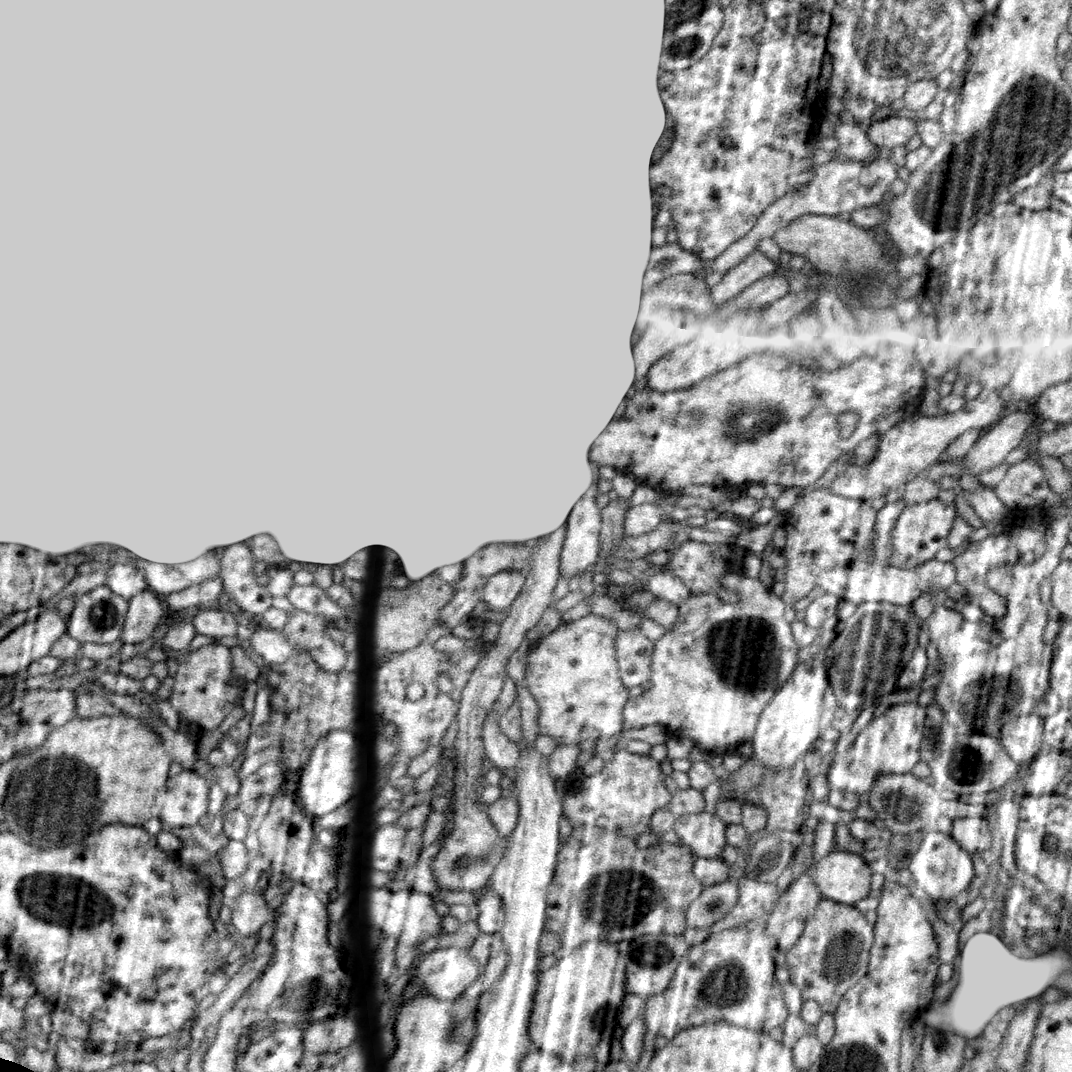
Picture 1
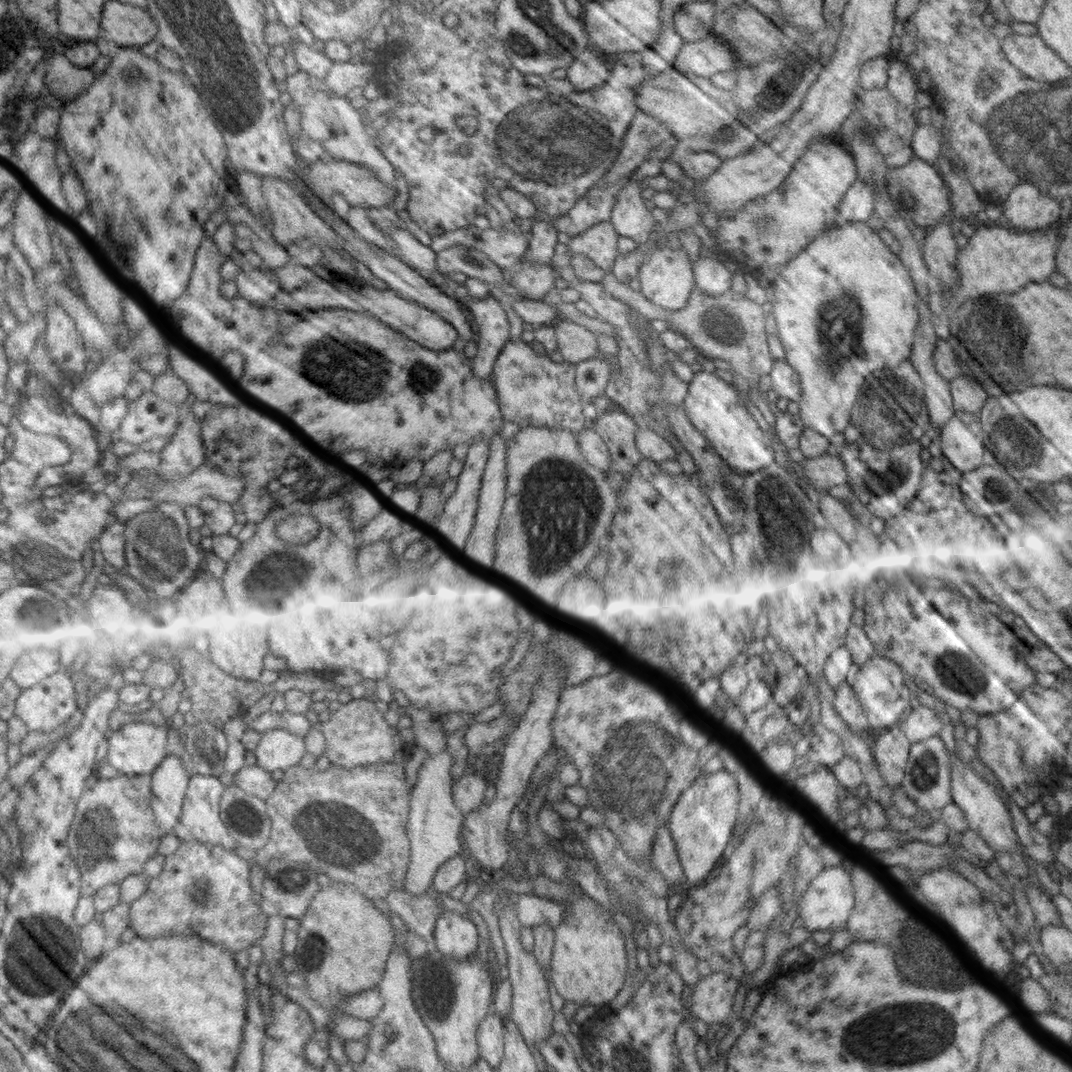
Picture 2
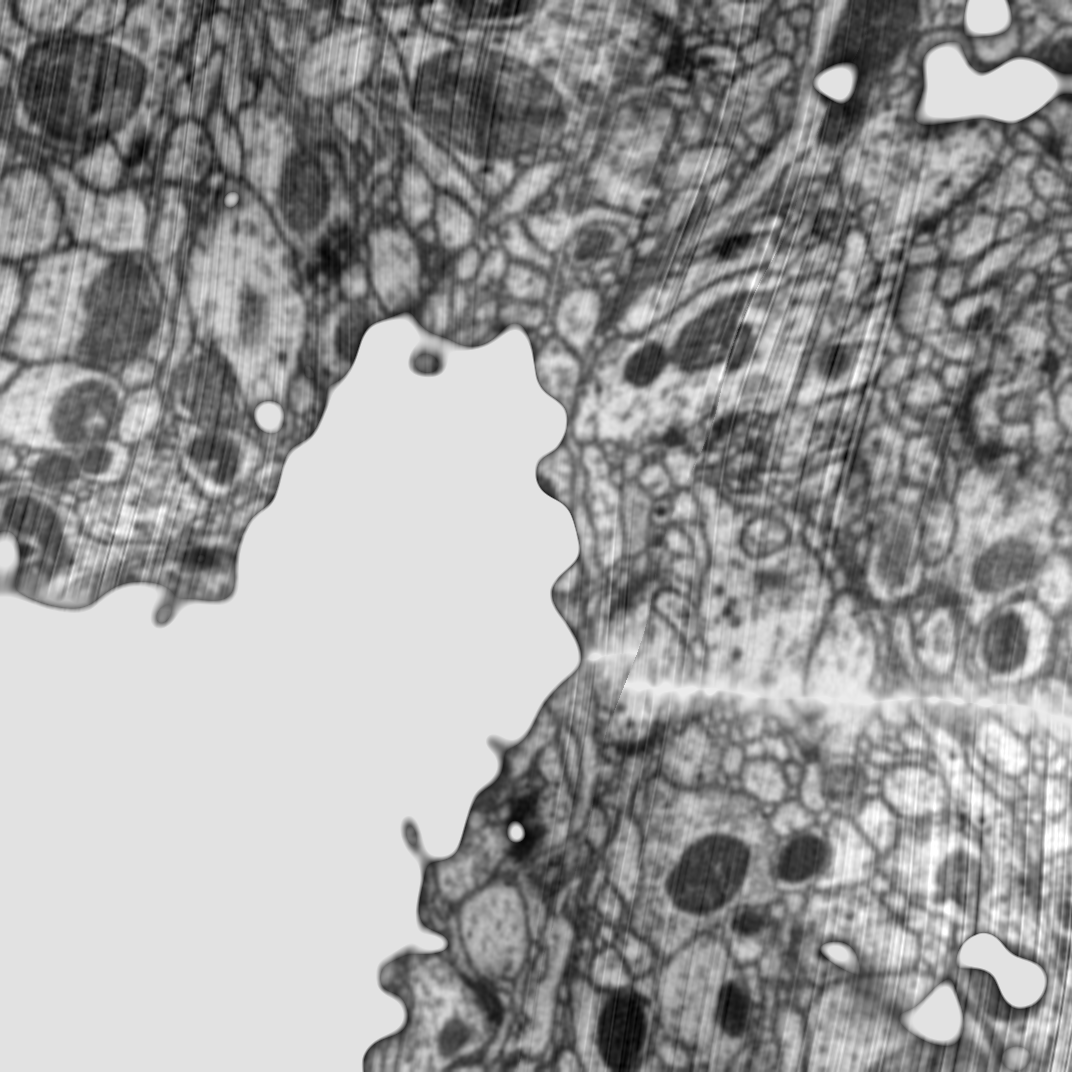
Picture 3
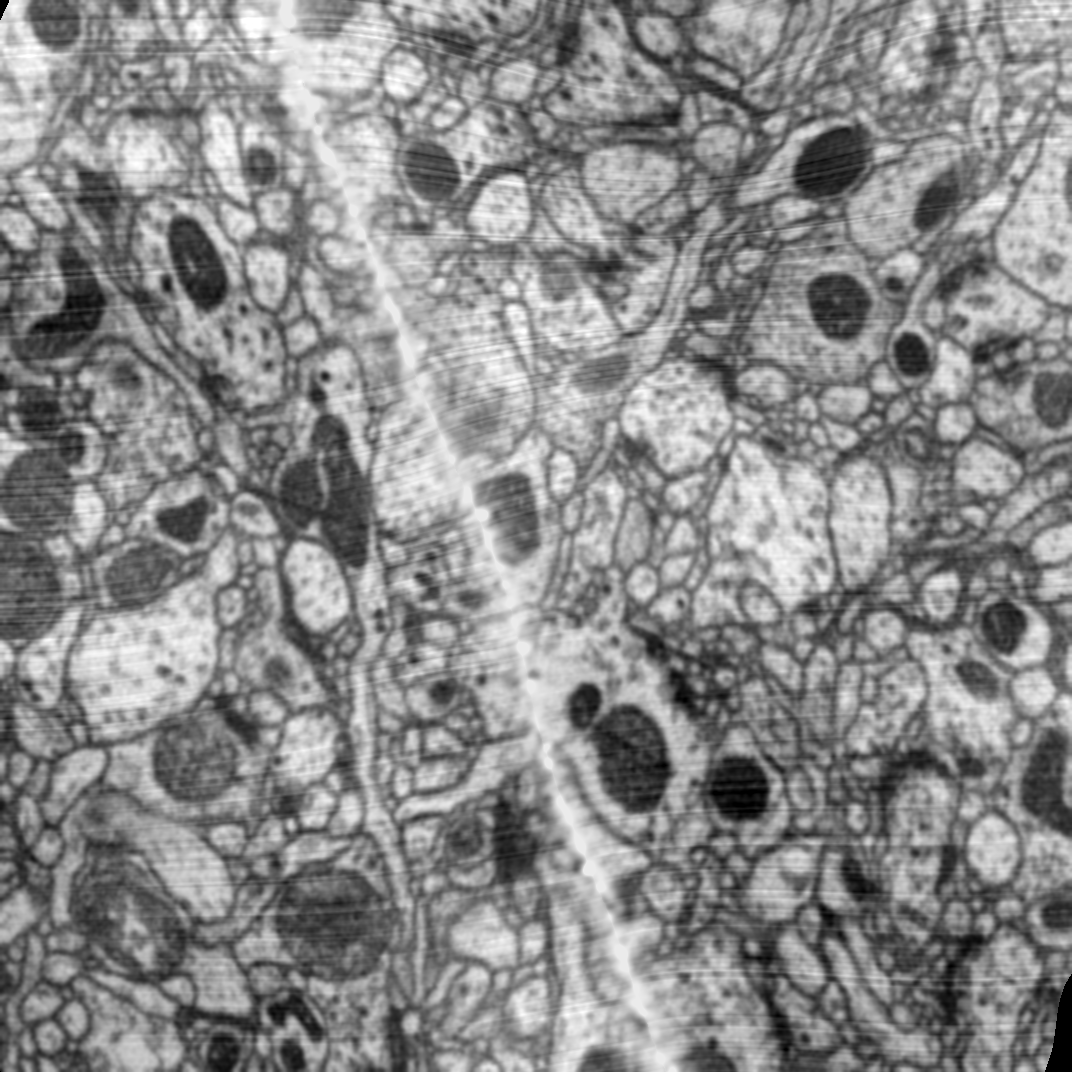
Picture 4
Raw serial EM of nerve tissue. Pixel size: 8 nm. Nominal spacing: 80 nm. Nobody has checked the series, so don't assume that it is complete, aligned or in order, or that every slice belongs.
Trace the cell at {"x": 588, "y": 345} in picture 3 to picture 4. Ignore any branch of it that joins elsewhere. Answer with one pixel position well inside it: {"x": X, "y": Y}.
{"x": 497, "y": 762}

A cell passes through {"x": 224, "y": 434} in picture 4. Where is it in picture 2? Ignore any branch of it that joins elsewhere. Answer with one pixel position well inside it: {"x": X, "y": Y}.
{"x": 836, "y": 517}

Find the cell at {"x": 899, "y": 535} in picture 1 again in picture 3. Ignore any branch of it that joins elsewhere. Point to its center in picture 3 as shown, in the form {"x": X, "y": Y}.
{"x": 921, "y": 389}

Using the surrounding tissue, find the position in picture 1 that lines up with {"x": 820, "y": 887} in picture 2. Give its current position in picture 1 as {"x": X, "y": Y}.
{"x": 193, "y": 792}

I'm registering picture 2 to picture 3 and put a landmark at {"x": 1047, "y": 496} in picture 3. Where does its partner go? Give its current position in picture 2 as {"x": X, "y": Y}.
{"x": 10, "y": 518}

